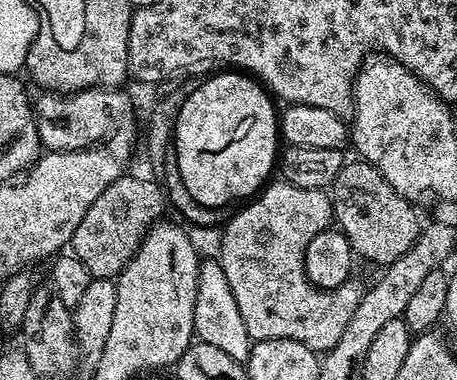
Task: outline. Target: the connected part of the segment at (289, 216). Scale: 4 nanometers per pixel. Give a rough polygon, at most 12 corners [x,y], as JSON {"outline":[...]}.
{"outline":[[267,184],[221,230],[220,260],[251,342],[315,351],[354,305],[304,267],[329,196]]}

